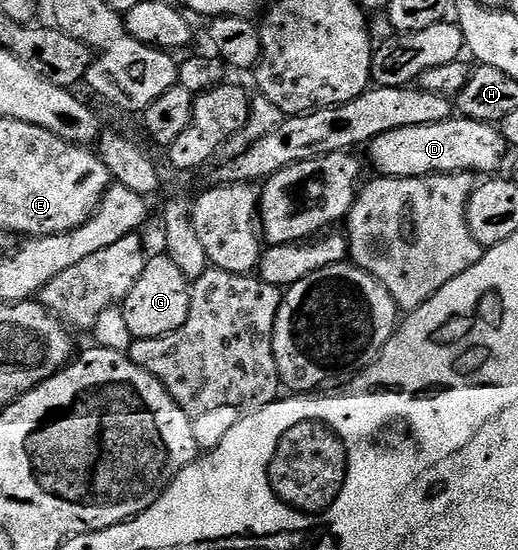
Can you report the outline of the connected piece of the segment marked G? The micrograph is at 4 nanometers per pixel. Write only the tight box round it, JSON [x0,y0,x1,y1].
[120,252,191,340]

